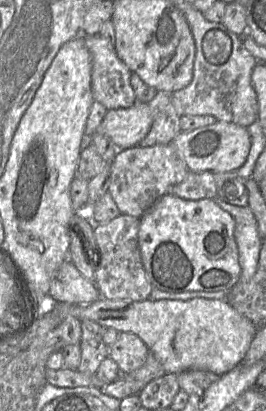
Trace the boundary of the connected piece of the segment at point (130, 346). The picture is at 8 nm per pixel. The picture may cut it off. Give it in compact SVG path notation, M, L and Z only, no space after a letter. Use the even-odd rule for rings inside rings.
M120 332L117 340L109 347L108 357L116 362L121 374L128 374L142 367L147 356L147 346L134 333Z

